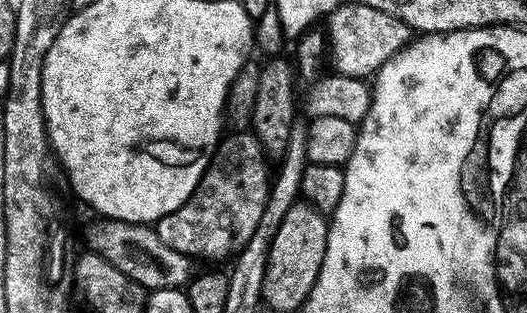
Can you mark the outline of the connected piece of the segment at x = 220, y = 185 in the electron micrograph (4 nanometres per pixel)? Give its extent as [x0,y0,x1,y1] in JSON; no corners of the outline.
[154,129,270,257]

